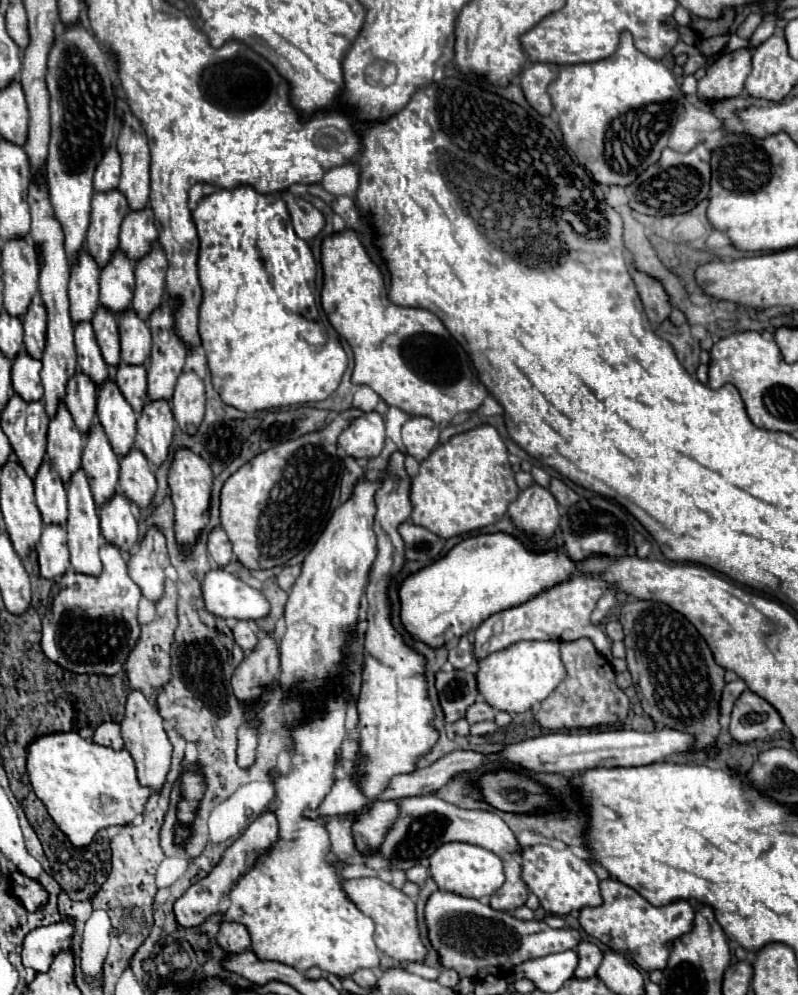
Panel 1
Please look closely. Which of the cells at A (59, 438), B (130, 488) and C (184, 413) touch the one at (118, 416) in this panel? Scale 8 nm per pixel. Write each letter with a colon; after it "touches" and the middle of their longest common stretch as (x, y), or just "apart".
A: apart
B: touches (127, 454)
C: apart

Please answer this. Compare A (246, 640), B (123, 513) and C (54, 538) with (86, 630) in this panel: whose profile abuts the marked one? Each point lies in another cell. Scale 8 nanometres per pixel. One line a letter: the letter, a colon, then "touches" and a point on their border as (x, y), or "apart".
A: apart
B: touches (118, 548)
C: touches (62, 576)

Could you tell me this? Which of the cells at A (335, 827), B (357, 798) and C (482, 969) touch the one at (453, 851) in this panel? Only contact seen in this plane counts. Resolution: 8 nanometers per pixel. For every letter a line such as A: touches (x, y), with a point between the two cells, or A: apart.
A: touches (470, 844)
B: apart
C: touches (461, 894)

